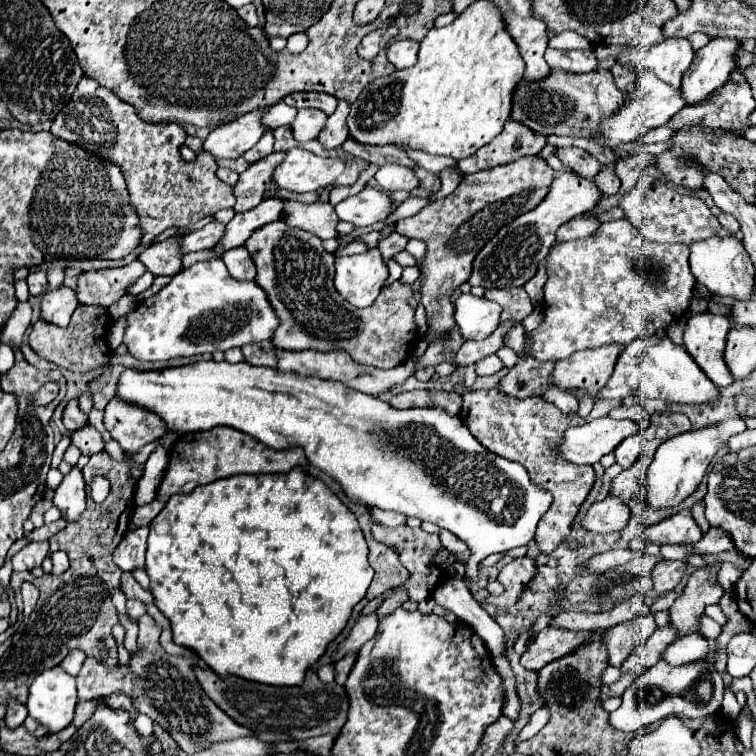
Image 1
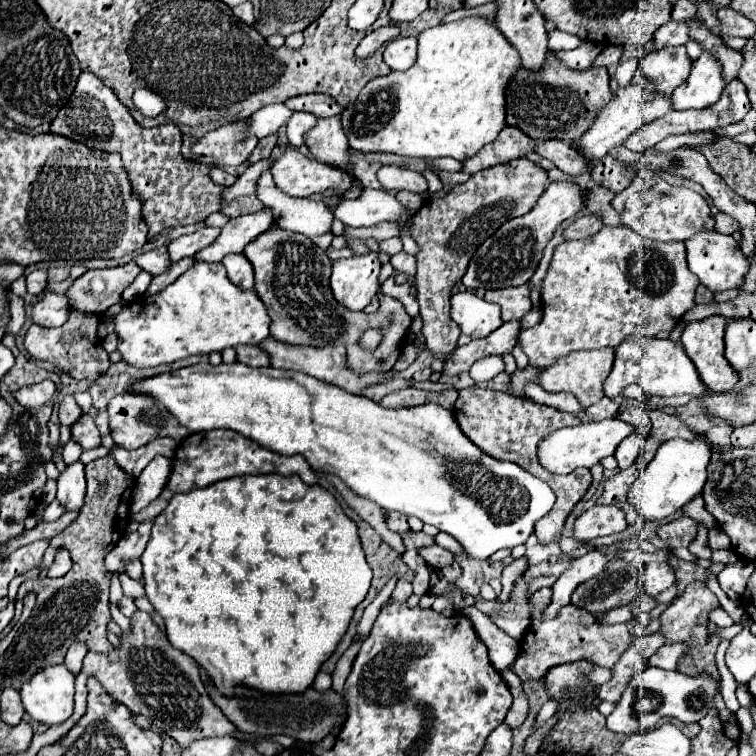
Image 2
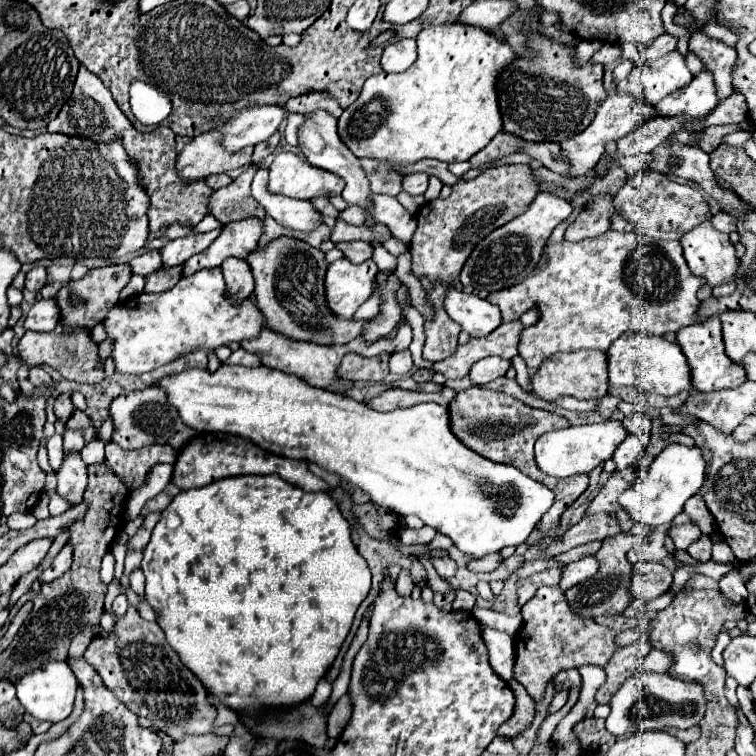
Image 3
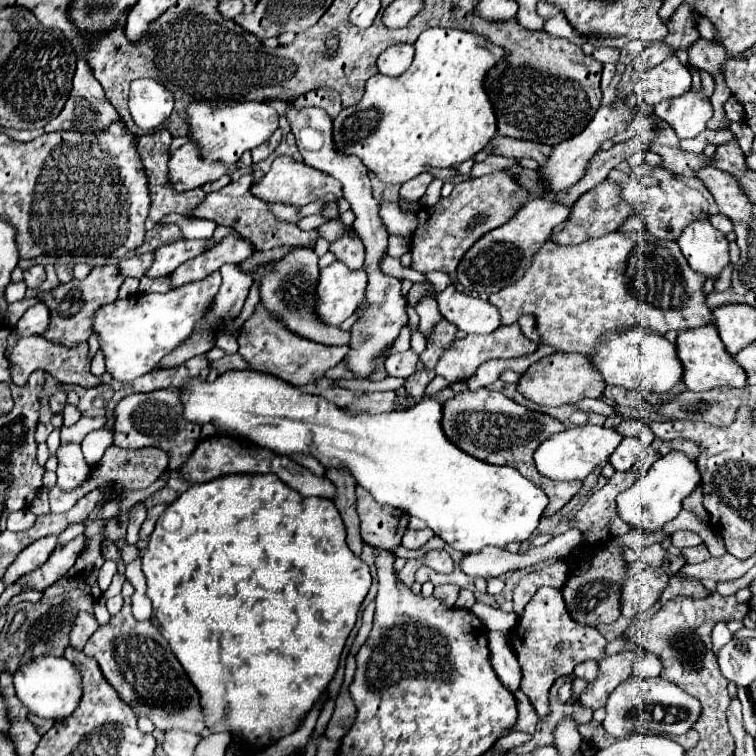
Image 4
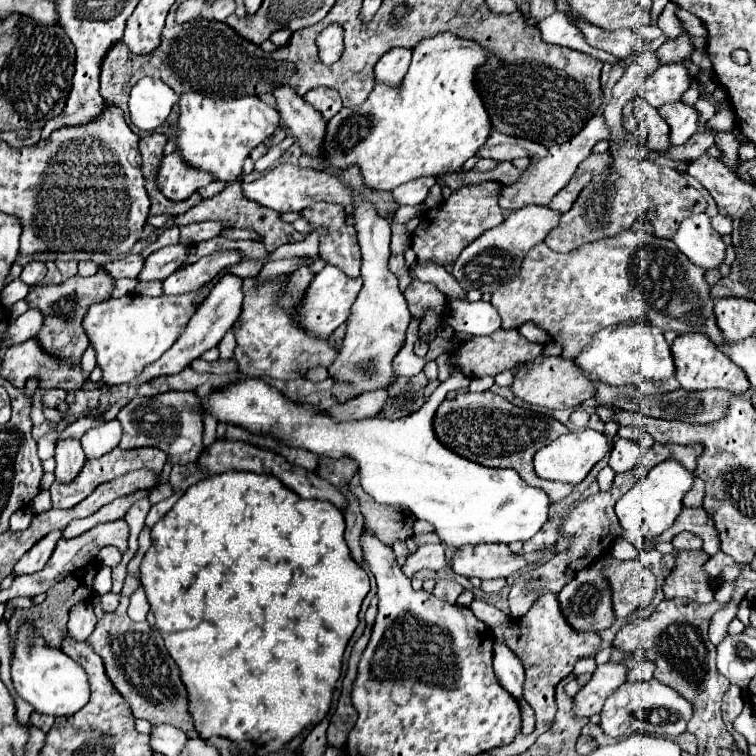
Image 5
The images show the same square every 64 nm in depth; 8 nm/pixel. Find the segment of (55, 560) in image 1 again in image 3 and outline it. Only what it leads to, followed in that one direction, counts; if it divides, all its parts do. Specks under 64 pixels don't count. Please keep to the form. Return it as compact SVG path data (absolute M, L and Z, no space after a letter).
M66 544L66 546L56 554L56 558L54 558L52 564L50 564L50 568L46 568L46 570L40 572L38 582L40 582L40 584L46 584L46 582L52 582L52 580L60 578L64 572L68 572L68 568L70 568L70 564L72 564L72 552L74 552L74 546L72 546L72 544Z

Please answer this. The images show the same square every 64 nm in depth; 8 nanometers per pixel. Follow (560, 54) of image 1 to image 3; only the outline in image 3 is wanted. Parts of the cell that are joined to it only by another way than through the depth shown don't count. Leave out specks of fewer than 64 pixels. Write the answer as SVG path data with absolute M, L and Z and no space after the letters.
M582 40L580 44L576 44L576 62L578 62L578 64L588 62L588 60L592 58L592 54L600 50L600 46L602 46L602 44L596 42L596 40Z

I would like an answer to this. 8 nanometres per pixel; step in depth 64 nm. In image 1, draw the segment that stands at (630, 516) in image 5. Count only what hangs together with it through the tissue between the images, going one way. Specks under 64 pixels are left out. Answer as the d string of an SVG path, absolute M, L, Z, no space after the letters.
M732 418L732 420L720 422L712 428L692 430L692 432L686 432L686 434L680 434L680 436L674 436L674 438L668 438L666 442L662 442L654 454L654 460L652 460L646 476L642 478L646 508L652 508L652 510L674 508L684 498L688 498L692 492L696 492L718 446L722 442L726 442L730 436L744 432L744 430L746 430L744 418Z

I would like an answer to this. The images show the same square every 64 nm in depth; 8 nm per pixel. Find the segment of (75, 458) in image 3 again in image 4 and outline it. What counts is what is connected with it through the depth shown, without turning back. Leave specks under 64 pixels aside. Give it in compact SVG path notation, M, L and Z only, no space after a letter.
M60 444L60 448L56 450L56 458L58 458L56 474L60 488L72 490L88 478L90 466L82 456L80 444Z

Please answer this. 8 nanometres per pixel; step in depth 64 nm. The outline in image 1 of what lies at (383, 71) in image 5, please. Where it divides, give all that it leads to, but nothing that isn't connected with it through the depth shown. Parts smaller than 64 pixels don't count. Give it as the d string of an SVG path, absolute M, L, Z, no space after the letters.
M400 40L400 42L394 42L388 46L386 56L398 70L404 70L404 68L416 64L416 52L418 52L418 42Z

